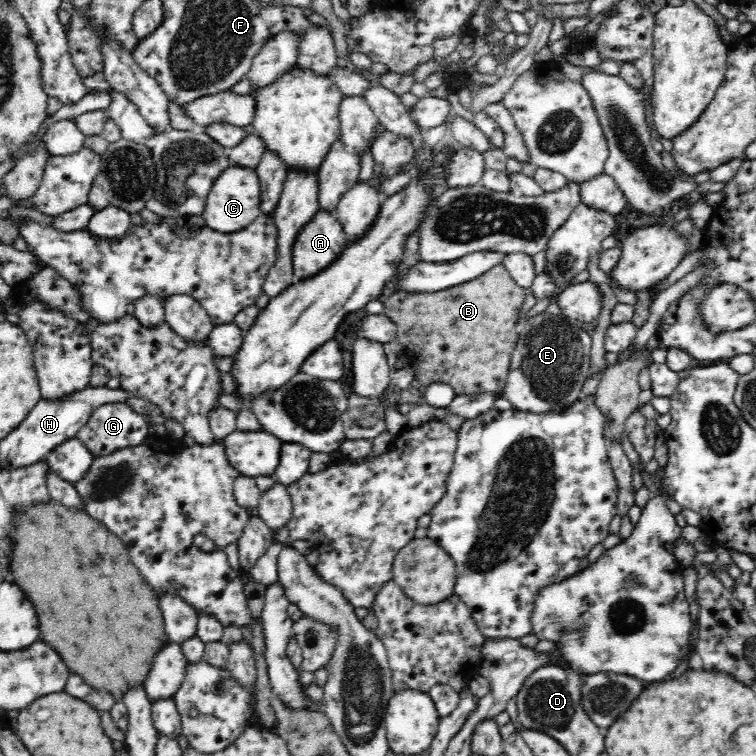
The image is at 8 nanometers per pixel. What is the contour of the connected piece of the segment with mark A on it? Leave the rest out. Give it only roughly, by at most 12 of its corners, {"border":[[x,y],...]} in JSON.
{"border":[[317,212],[292,248],[295,280],[326,270],[348,244]]}

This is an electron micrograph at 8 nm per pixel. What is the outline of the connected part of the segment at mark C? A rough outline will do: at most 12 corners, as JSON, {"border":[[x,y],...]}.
{"border":[[231,164],[212,183],[201,215],[239,232],[261,215],[256,170]]}

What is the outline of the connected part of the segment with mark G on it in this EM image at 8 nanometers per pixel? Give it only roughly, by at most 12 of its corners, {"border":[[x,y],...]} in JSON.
{"border":[[128,403],[94,408],[75,437],[94,458],[140,446],[148,423]]}

